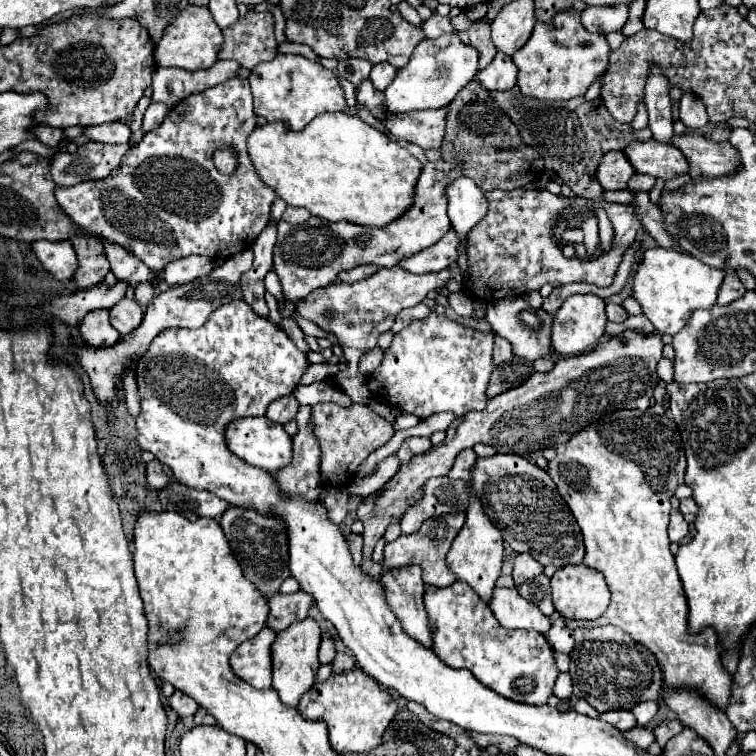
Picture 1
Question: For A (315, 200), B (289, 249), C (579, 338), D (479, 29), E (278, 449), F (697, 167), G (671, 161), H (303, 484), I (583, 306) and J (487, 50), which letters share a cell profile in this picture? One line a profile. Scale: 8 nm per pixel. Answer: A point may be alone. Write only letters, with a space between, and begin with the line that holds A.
A
B
C I
D J
E
F
G
H

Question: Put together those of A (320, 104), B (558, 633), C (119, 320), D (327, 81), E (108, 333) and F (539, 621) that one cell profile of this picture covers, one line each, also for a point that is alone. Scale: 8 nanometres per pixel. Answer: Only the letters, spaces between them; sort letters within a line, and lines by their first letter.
A D
B
C
E
F

